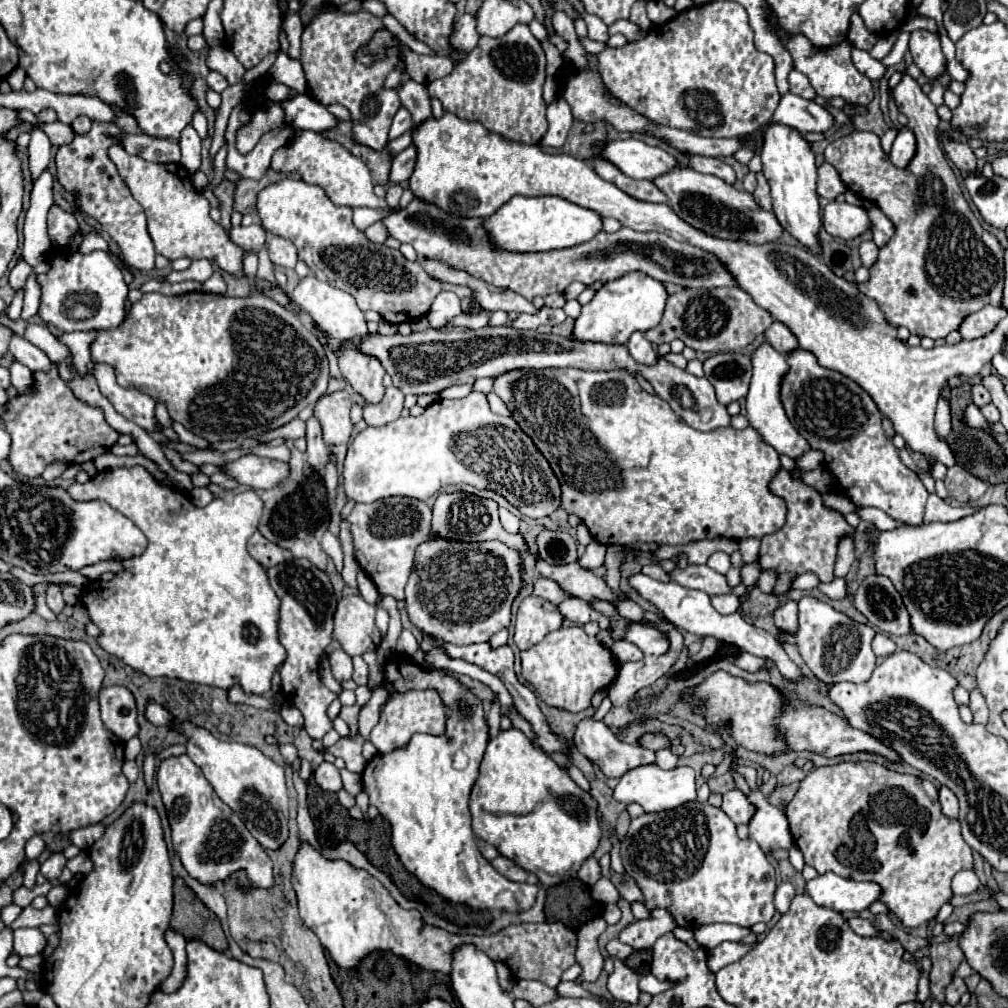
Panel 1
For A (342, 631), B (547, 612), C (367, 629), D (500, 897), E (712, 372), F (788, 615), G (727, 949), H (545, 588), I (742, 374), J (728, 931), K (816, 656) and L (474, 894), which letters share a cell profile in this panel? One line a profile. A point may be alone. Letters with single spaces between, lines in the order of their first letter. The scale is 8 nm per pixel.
A C
B
D L
E I
F
G
H
J
K

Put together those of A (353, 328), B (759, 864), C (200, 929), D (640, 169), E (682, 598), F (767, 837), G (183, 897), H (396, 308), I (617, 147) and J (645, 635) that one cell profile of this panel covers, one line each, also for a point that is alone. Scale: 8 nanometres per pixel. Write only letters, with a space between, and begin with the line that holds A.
A
B
C G
D I
E
F
H
J

